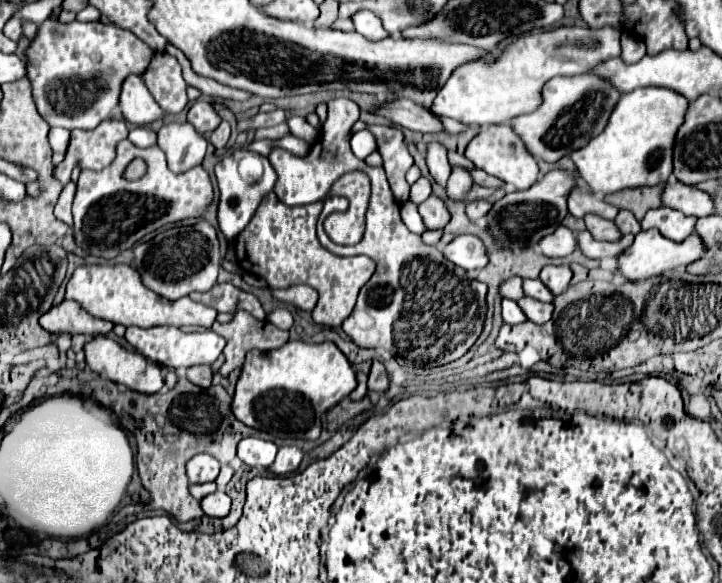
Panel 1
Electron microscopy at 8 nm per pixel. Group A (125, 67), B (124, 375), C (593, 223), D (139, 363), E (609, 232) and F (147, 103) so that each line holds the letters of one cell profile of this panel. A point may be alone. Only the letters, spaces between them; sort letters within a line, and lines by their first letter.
A
B D
C E
F

